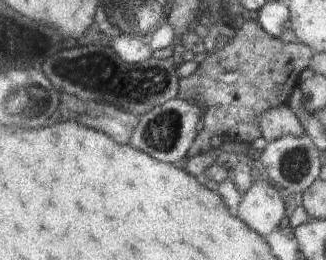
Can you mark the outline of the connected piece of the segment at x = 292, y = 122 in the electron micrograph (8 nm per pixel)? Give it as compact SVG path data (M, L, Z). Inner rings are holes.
M286 103L281 104L281 106L271 106L269 110L265 110L259 116L259 128L261 138L268 143L289 134L291 136L306 134L303 124Z

